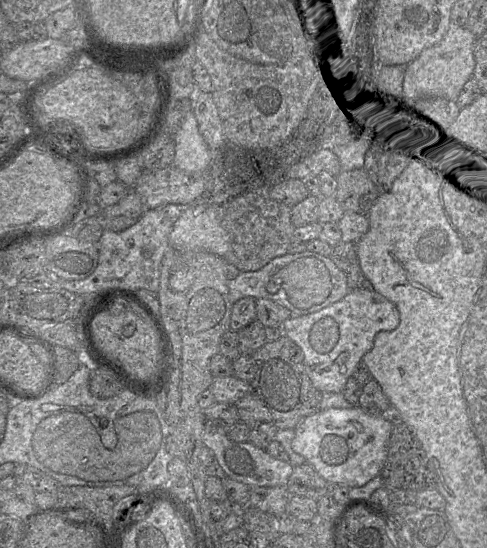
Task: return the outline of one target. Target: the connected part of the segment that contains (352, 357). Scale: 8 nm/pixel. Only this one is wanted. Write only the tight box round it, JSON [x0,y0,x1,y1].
[282,287,399,393]

